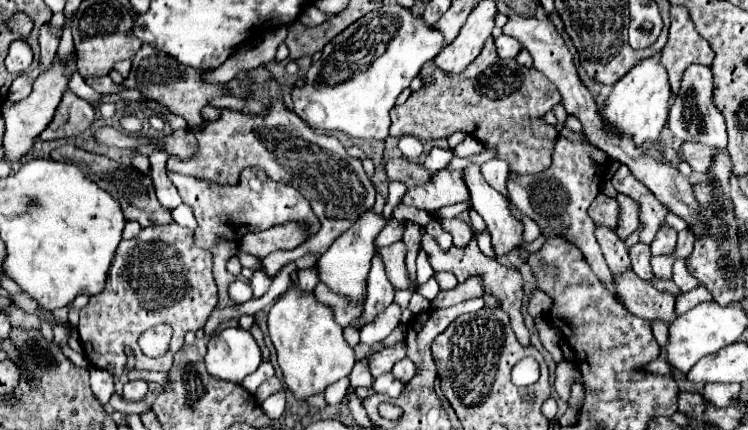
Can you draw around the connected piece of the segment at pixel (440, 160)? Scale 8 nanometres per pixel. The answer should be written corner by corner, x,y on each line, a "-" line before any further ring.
432,148
432,152
424,158
424,166
426,168
432,168
432,172
438,172
438,170
444,170
446,164
452,160
454,152
452,150
442,150
442,148

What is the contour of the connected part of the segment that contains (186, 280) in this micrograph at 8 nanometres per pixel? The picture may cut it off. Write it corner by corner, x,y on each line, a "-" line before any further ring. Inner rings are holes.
176,222
144,228
136,238
120,242
106,288
80,310
78,334
84,356
92,366
122,376
126,374
124,346
132,346
136,354
134,370
170,370
174,354
184,344
184,334
200,330
216,302
218,288
212,278
212,254
196,248
194,238
186,242
184,228
-
158,324
172,326
174,338
164,356
148,358
138,348
138,336

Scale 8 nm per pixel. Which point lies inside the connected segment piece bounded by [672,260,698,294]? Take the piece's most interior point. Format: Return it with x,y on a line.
686,283

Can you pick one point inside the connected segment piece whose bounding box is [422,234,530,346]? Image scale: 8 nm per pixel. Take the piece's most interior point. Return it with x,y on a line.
504,282

